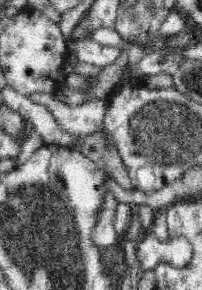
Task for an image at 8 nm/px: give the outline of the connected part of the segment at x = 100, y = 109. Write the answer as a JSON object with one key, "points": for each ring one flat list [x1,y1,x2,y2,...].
{"points":[[33,93,27,97,35,104,46,105,66,133,81,137,103,129,104,116,110,104,108,99,102,99,89,101,81,106,68,106,56,96,45,93]]}

